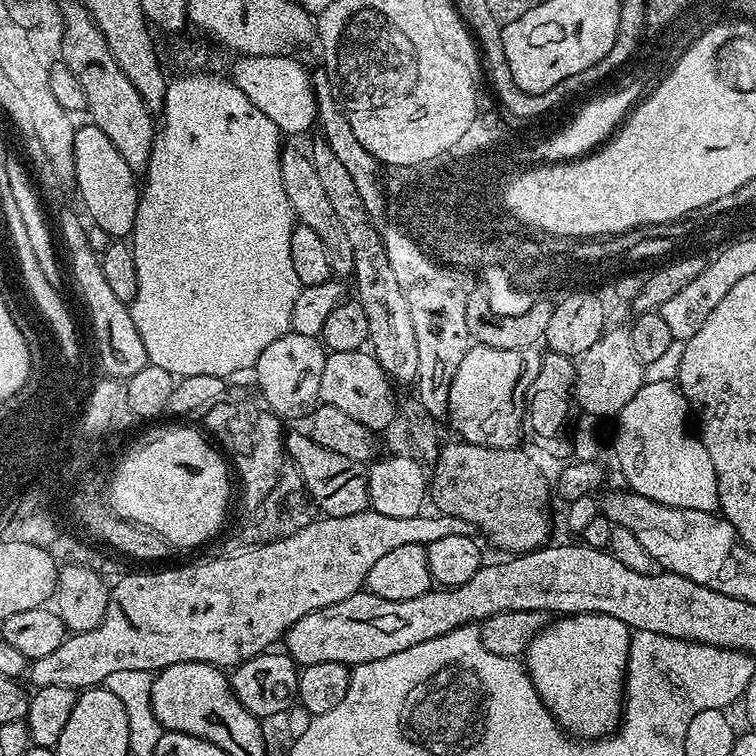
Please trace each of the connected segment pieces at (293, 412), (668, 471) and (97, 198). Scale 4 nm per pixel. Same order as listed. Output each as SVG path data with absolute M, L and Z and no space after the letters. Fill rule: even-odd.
M288 331L285 336L270 342L256 359L254 373L256 384L264 395L267 411L279 416L281 421L300 420L316 407L322 386L322 366L326 366L326 349L315 336Z
M671 379L645 382L622 406L620 415L615 417L616 424L616 464L624 475L624 480L631 491L642 494L659 504L671 508L693 508L703 512L716 512L720 506L718 498L718 478L706 446L695 435L688 433L690 409L688 399L680 393L679 387Z
M91 122L82 123L77 127L74 134L74 166L76 167L75 191L80 191L80 200L84 203L84 208L88 211L88 216L105 232L108 238L124 238L131 233L132 227L136 224L136 215L142 195L141 189L136 188L138 176L131 172L126 166L126 161L118 154L117 147L99 129L98 125Z

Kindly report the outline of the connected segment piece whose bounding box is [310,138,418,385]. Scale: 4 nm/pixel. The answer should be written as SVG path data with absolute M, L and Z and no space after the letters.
M322 138L317 139L317 144L310 148L310 155L314 171L326 189L326 199L330 206L334 206L334 215L350 242L350 251L354 253L354 296L359 300L362 310L366 310L366 322L370 322L370 351L389 380L397 385L411 385L418 374L418 341L414 335L410 310L406 307L406 298L402 295L402 286L398 286L394 270L390 266L390 254L380 233L380 224L366 210L362 194L358 194L358 186L354 186L354 178L350 178L346 166L342 166L338 154L330 150L327 142Z

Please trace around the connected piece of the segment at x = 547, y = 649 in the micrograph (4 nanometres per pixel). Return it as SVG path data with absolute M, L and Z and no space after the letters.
M585 612L583 616L566 616L556 618L552 625L549 623L540 629L527 646L527 651L522 656L522 663L528 670L528 677L534 682L534 690L538 690L540 701L548 707L550 714L560 723L560 727L573 738L599 738L616 731L621 715L624 711L624 678L628 675L628 642L630 630L618 618L606 614L594 614Z

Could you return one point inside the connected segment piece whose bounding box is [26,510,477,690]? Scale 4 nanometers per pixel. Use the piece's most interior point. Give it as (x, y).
(225, 611)

